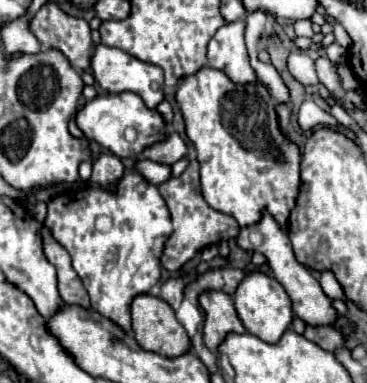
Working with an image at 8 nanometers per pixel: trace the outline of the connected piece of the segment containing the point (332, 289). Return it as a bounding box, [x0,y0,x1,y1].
[320,272,346,300]

